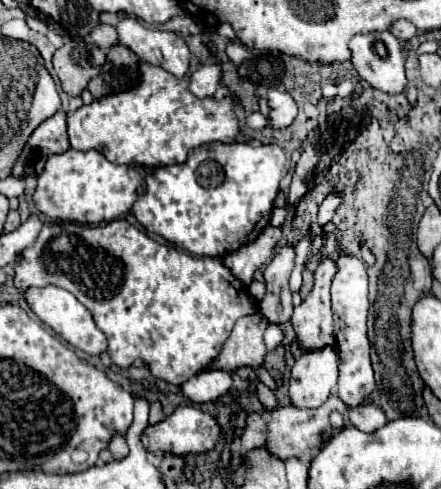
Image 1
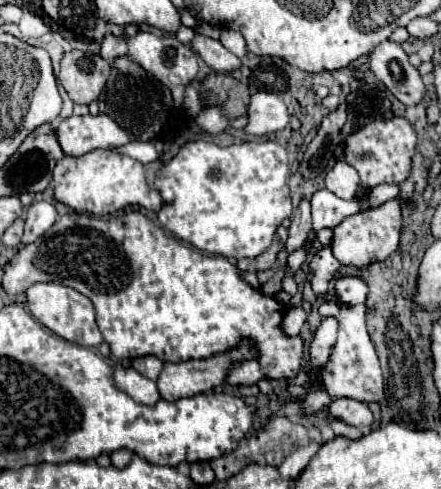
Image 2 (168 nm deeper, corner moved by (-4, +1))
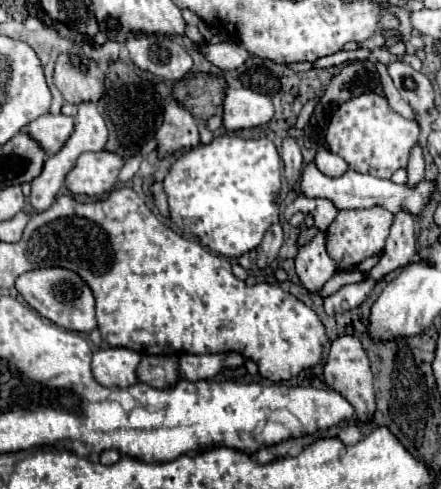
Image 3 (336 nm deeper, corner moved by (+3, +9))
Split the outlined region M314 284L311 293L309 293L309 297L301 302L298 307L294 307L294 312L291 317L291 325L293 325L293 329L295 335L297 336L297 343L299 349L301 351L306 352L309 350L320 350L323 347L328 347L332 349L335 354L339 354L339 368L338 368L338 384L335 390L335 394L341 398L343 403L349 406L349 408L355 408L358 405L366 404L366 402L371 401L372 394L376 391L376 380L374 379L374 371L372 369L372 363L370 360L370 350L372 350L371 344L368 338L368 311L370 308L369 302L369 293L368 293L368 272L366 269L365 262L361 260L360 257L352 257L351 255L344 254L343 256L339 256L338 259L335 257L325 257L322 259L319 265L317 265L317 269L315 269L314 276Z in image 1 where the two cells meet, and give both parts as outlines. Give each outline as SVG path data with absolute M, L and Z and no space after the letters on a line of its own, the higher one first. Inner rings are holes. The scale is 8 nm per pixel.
M344 254L336 259L337 273L333 277L330 298L333 311L333 323L337 339L339 368L338 384L335 394L349 408L371 401L376 391L376 380L370 360L371 344L368 338L368 311L370 308L368 293L368 272L360 257Z
M325 257L322 259L317 269L315 269L314 284L309 297L301 302L298 307L294 307L294 312L291 317L291 325L295 335L297 336L297 343L301 351L320 350L323 347L332 349L335 354L338 354L337 339L335 336L335 329L333 323L333 311L330 298L330 288L333 282L333 277L337 273L337 263L335 257Z

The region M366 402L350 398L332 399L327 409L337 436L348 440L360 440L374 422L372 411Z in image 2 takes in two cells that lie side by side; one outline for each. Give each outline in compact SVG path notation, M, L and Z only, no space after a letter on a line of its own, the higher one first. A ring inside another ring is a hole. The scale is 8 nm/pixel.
M350 398L332 399L327 409L330 418L341 420L351 426L369 429L374 422L372 411L366 402Z
M332 420L332 426L334 433L337 436L342 436L348 440L360 440L363 435L365 435L365 428L351 426L350 424L345 424L341 420Z

